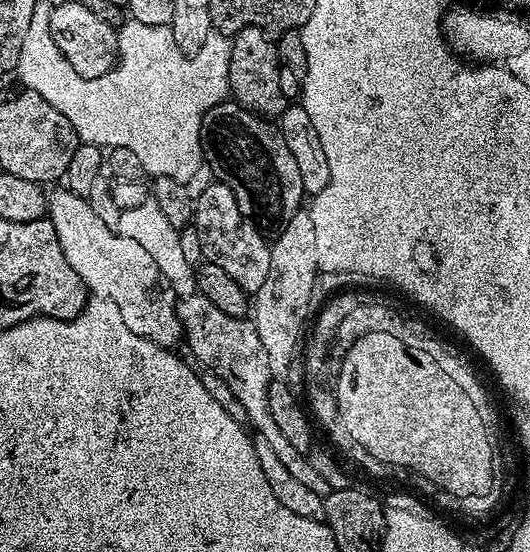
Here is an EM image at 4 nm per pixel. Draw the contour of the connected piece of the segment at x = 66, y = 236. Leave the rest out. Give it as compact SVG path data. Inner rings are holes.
M57 187L47 197L47 219L55 227L55 235L59 235L59 247L63 247L63 255L67 255L67 263L75 267L75 275L83 279L86 290L92 296L106 297L119 307L119 315L123 315L123 323L127 323L130 331L135 331L143 339L155 343L164 349L173 349L182 344L183 334L177 303L179 298L161 277L159 267L146 249L135 239L127 239L116 229L107 227L99 215L89 206L88 200L75 195L67 187Z

